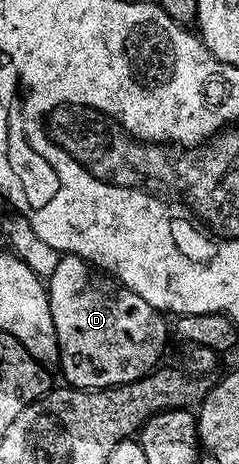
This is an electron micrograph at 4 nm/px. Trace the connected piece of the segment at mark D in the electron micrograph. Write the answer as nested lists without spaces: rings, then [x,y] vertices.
[[[66,254],[61,257],[60,263],[54,270],[53,274],[46,278],[46,289],[48,291],[48,303],[50,304],[50,312],[54,320],[54,328],[58,336],[58,348],[60,349],[60,365],[59,373],[64,373],[64,378],[69,387],[78,390],[102,390],[113,386],[123,386],[125,382],[136,382],[145,374],[149,373],[157,365],[156,362],[160,358],[160,353],[164,350],[164,345],[168,342],[168,334],[170,338],[170,326],[164,323],[165,315],[161,311],[156,310],[148,303],[146,298],[138,296],[130,288],[121,286],[119,282],[108,277],[107,274],[96,269],[95,266],[88,265],[78,256]]]

